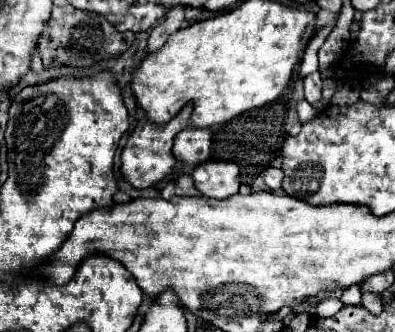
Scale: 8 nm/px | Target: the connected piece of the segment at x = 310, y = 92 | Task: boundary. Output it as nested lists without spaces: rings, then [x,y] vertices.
[[[315,71],[304,78],[304,96],[310,104],[321,99],[322,76]]]

